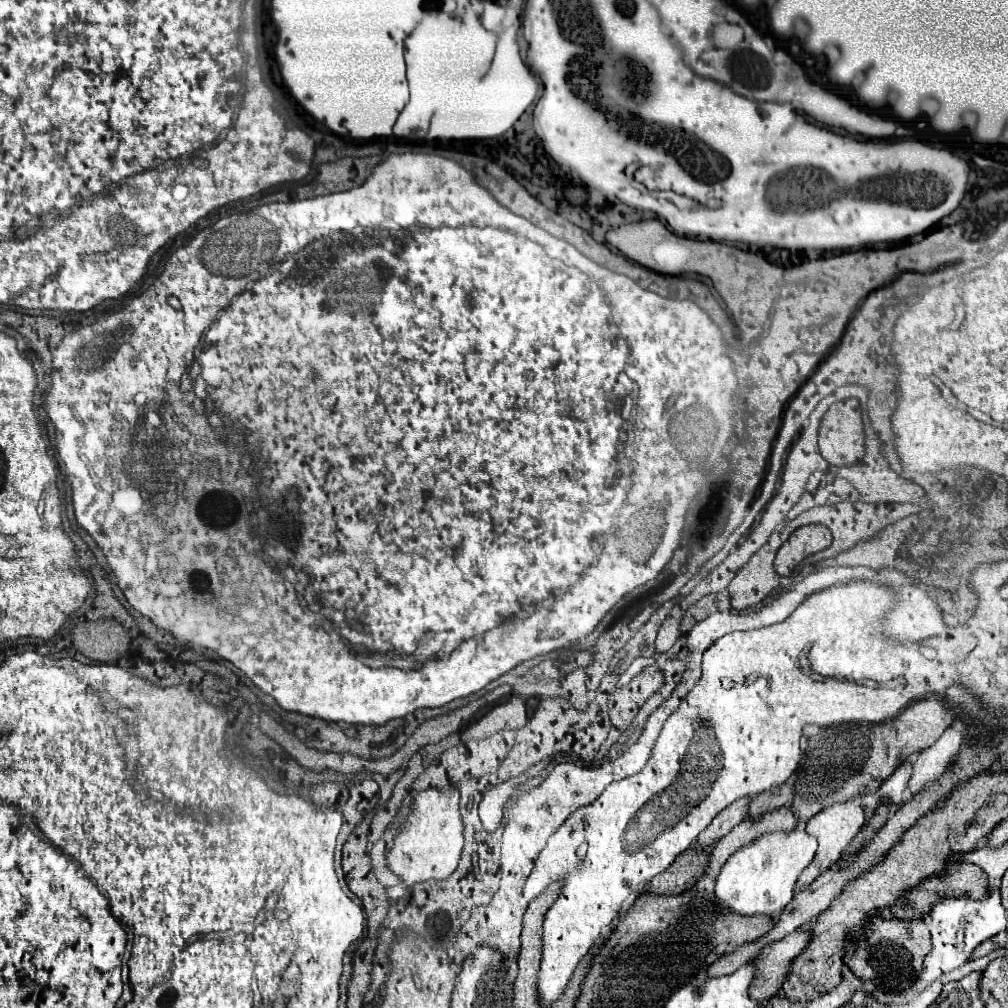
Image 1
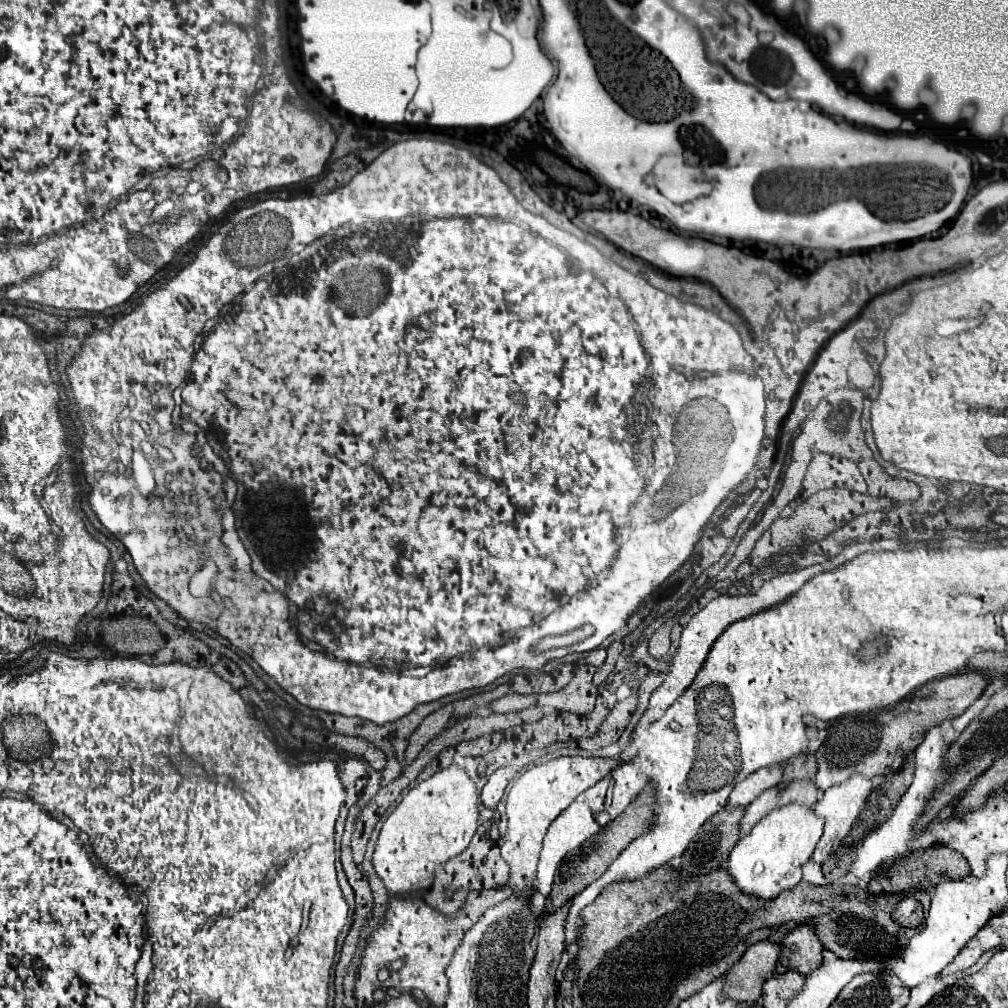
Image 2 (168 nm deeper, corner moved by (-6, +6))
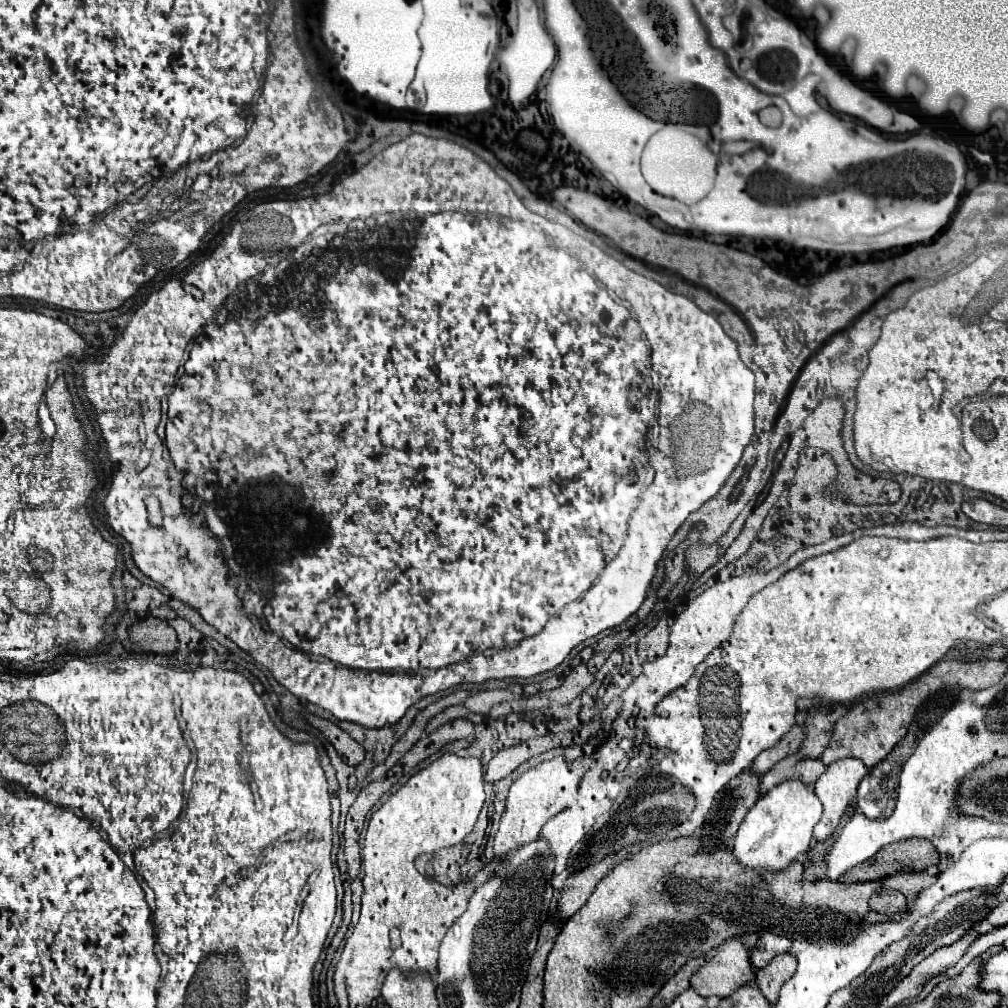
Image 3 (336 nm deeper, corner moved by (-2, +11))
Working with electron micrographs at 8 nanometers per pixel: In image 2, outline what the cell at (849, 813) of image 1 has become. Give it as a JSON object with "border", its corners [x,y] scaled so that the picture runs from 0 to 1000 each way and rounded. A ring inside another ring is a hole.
{"border":[[[845,770],[843,774],[831,778],[831,780],[827,780],[827,782],[823,782],[819,788],[815,788],[815,792],[813,792],[813,794],[810,796],[810,800],[808,800],[808,806],[810,806],[812,810],[817,810],[817,813],[819,813],[819,817],[817,817],[817,827],[815,827],[815,831],[812,833],[812,839],[810,839],[808,847],[806,847],[806,853],[808,853],[810,857],[819,855],[821,849],[823,849],[823,847],[833,839],[833,835],[841,829],[845,817],[851,813],[853,804],[859,800],[859,794],[861,794],[863,786],[865,786],[865,776],[863,776],[863,774],[859,774],[857,770]]]}

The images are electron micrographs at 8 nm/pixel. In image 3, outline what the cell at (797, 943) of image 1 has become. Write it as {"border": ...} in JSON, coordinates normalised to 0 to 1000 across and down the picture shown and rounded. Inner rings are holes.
{"border":[[[724,932],[724,934],[718,934],[710,945],[702,947],[700,955],[687,967],[685,971],[685,977],[688,979],[688,983],[696,989],[704,989],[704,987],[710,987],[710,989],[722,989],[724,985],[728,985],[732,979],[736,977],[742,977],[748,969],[748,963],[744,959],[744,949],[742,949],[742,941],[732,934],[732,932]]]}

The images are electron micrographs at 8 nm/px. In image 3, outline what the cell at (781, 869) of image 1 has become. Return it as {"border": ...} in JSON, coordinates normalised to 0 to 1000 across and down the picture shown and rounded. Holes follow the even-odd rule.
{"border":[[[780,773],[756,789],[742,805],[728,832],[728,848],[736,858],[774,864],[780,856],[786,856],[792,846],[802,844],[806,822],[813,814],[813,809],[815,797],[810,791],[808,781],[792,773]]]}

